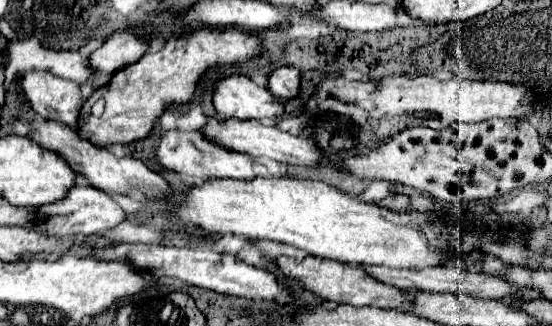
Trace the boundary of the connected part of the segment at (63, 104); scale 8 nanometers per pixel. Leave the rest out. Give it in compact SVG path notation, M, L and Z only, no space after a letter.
M25 71L19 81L25 99L43 119L55 119L69 127L77 127L77 115L83 105L79 85L61 79L49 71Z

